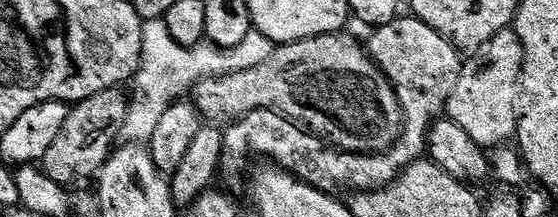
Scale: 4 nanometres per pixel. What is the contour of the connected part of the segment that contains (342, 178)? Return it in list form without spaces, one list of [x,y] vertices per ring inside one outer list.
[[[400,16],[374,31],[371,43],[365,49],[391,81],[395,95],[403,109],[403,129],[399,141],[385,152],[357,154],[338,149],[318,138],[310,130],[304,130],[297,122],[275,110],[249,112],[223,130],[222,177],[239,178],[243,174],[243,154],[256,154],[268,163],[288,170],[305,184],[327,194],[339,190],[358,192],[379,190],[394,182],[406,166],[420,161],[427,154],[427,137],[431,126],[446,111],[447,101],[457,88],[457,80],[463,71],[464,55],[441,32],[429,28],[429,24],[414,16]]]

